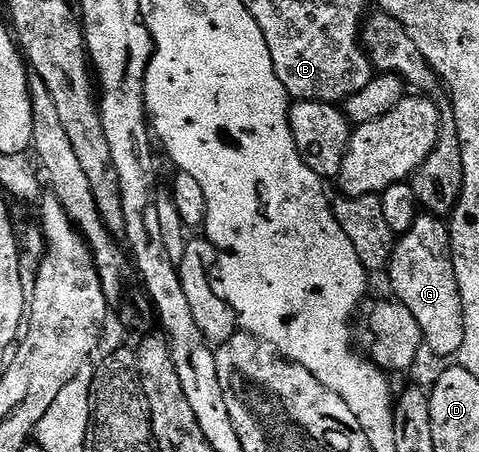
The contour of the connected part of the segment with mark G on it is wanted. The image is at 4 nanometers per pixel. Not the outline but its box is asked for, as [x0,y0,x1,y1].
[387,213,463,358]

